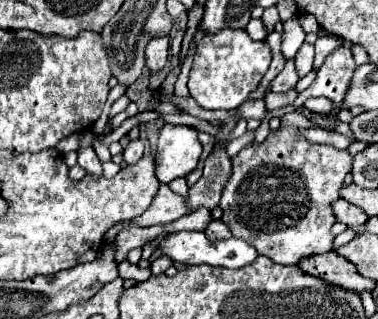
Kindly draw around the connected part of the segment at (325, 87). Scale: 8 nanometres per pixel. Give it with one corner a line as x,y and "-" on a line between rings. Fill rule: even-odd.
345,47
335,49
325,59
325,63
321,65
321,69
317,71
317,79
305,91
299,93
293,105
271,110
269,115
261,121
260,126
256,129
254,142
260,144
269,135
269,121
272,117
281,117
285,113
296,111
297,107
302,106
303,101
309,99
309,97
327,97
327,99
331,99
335,103
341,103
353,71
355,71
355,61
353,61
351,51
345,49

